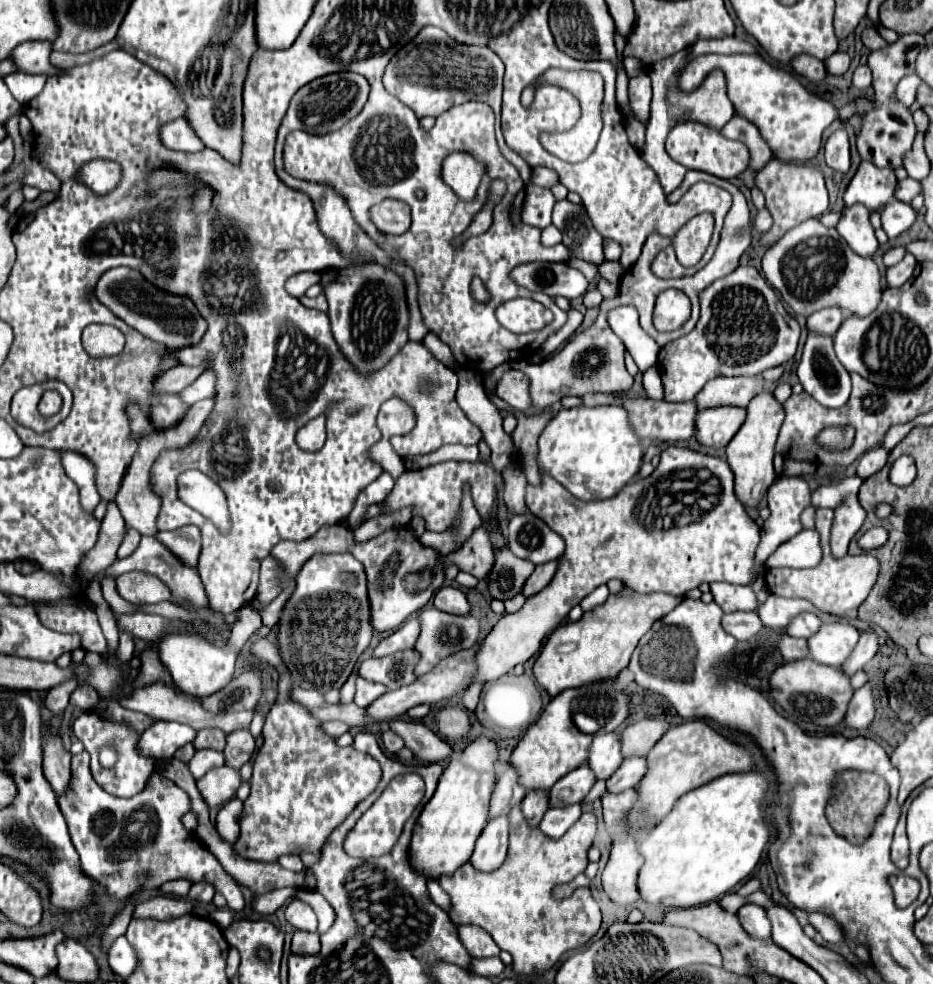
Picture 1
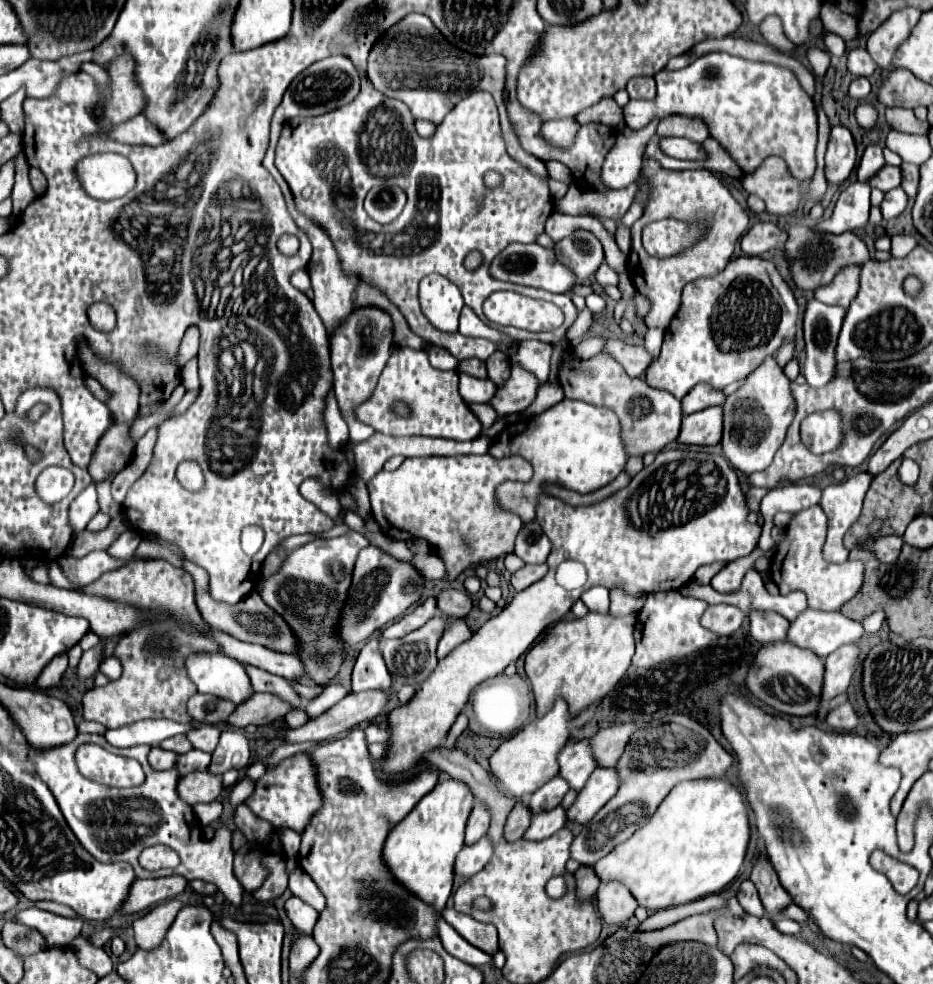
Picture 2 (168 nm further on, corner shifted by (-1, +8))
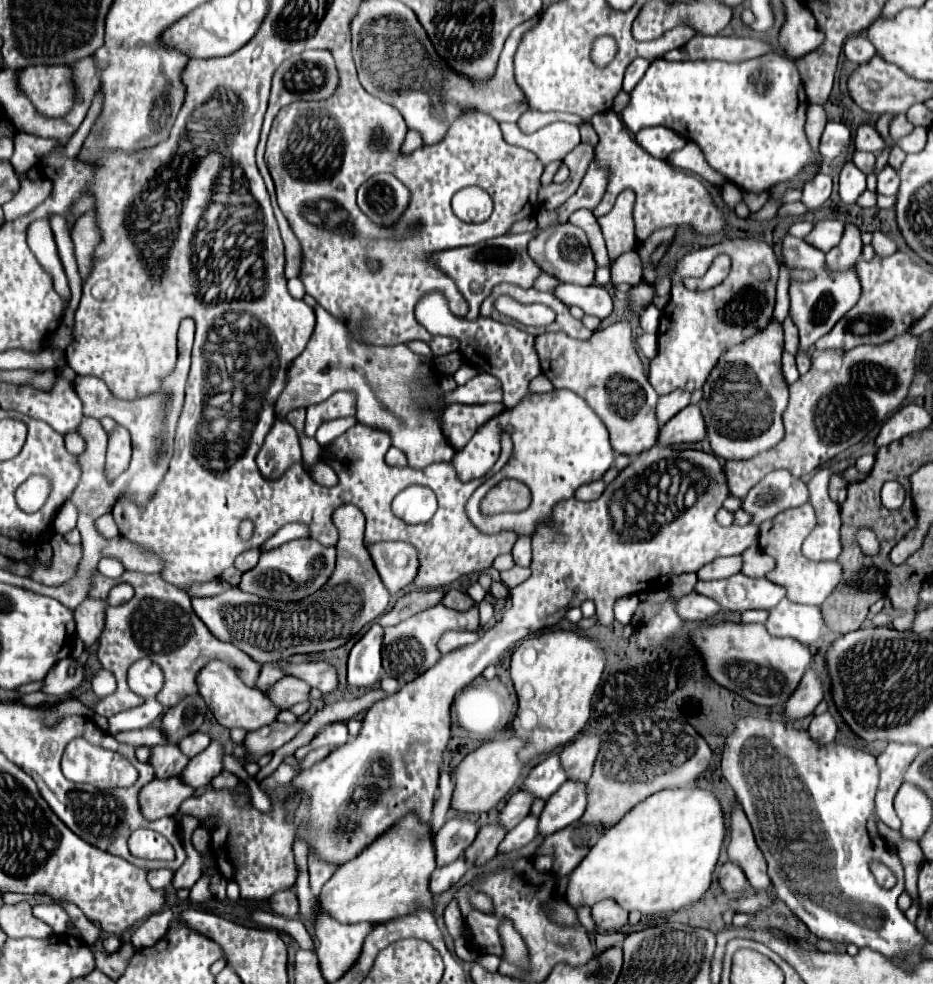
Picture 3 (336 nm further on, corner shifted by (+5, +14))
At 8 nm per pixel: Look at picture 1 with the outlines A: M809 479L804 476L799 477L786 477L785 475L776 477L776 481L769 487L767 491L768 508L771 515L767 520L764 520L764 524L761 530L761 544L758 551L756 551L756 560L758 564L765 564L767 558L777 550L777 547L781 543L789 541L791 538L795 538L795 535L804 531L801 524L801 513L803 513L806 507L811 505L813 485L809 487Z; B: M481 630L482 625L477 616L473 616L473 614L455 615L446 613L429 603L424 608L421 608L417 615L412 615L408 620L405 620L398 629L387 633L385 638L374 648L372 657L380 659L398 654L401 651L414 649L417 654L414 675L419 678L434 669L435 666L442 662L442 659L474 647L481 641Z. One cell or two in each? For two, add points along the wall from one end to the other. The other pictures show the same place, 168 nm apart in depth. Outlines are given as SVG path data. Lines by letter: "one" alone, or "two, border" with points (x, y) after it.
A: one
B: two, border (416, 615), (415, 619), (419, 623), (419, 633), (415, 640), (414, 648)

